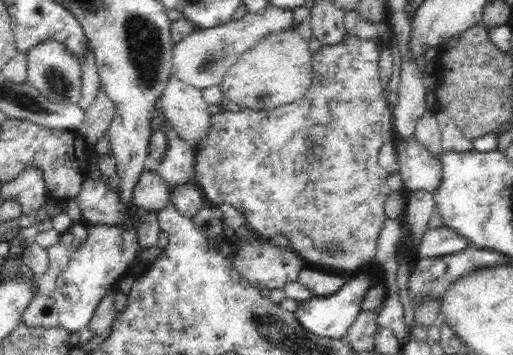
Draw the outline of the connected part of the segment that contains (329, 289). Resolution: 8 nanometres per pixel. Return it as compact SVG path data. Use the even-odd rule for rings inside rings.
M307 265L299 272L297 281L303 284L312 297L326 297L335 294L346 284L347 275L329 272Z

